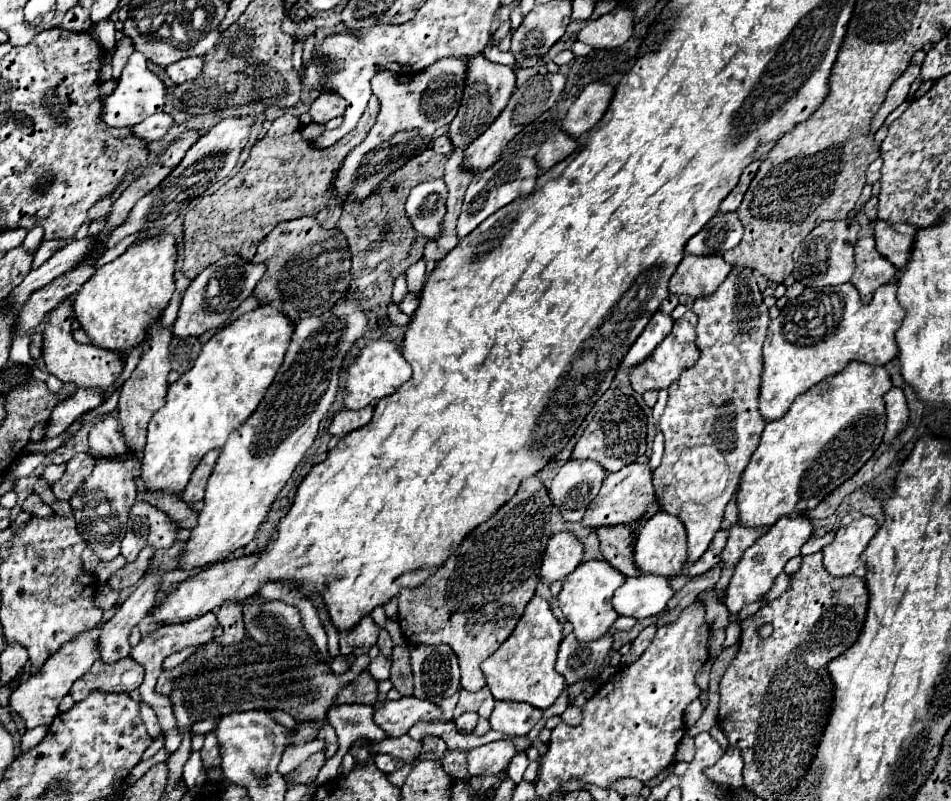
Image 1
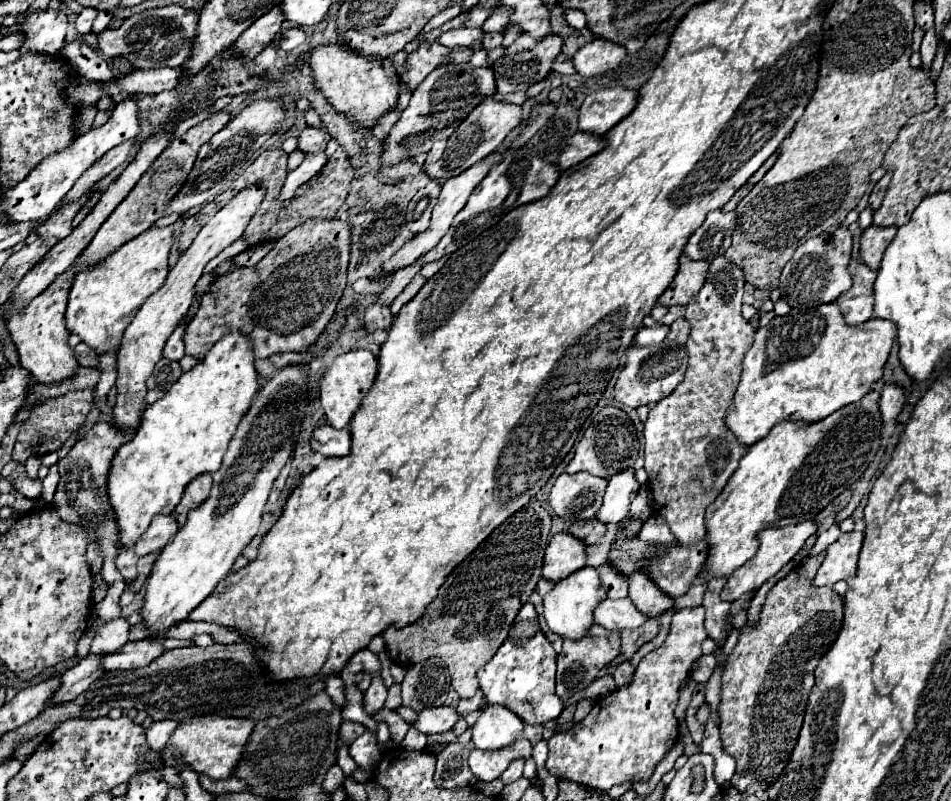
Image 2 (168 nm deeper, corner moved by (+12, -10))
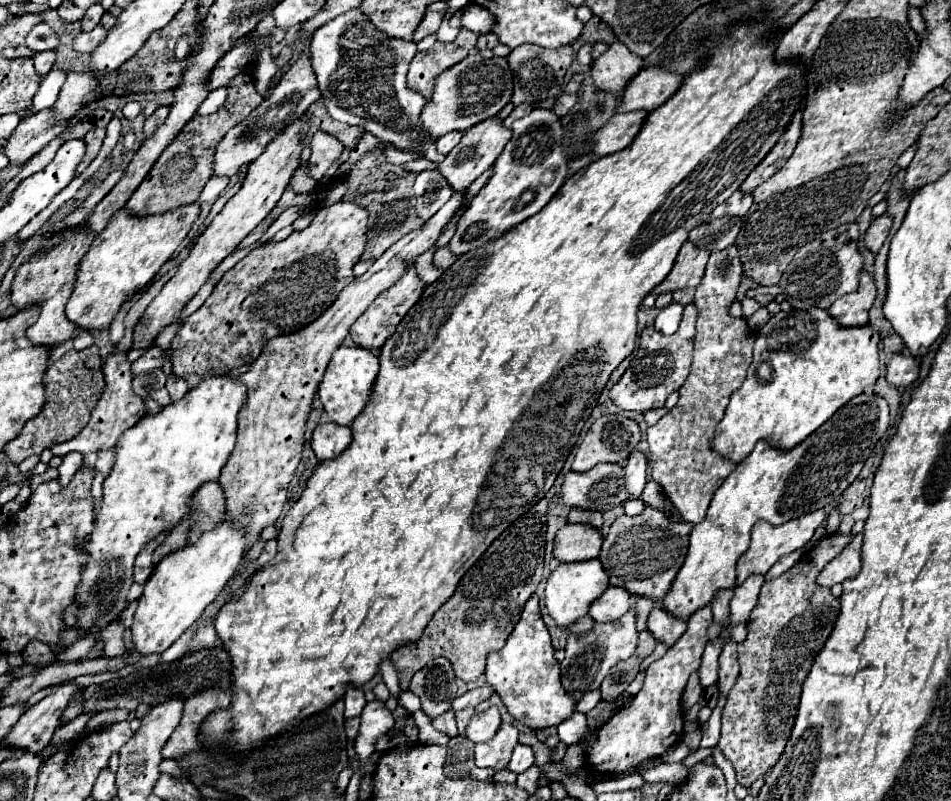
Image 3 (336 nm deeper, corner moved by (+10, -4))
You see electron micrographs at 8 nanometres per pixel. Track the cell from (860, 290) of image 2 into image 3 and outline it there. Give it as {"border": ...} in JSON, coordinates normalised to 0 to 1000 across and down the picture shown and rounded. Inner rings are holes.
{"border":[[[906,337],[902,362],[887,367],[881,372],[871,390],[881,400],[885,407],[906,407],[913,404],[913,390],[917,385],[917,377],[921,372],[921,357],[915,340]]]}

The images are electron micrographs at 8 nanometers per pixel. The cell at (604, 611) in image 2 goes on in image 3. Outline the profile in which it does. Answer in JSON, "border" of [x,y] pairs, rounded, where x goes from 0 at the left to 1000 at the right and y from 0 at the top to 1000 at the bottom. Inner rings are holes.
{"border":[[[641,732],[629,749],[623,752],[618,767],[627,777],[646,777],[652,774],[658,762],[662,762],[662,742],[658,742],[654,734]]]}

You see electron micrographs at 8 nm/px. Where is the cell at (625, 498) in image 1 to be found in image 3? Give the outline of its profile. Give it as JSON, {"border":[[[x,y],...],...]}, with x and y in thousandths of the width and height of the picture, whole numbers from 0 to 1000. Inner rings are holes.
{"border":[[[675,564],[662,567],[656,582],[656,599],[658,599],[658,612],[662,617],[662,624],[673,622],[675,609],[679,604],[679,569]]]}

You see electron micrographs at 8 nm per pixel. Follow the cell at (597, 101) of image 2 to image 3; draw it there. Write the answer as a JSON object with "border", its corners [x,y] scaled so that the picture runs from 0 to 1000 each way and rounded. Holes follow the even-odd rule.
{"border":[[[681,85],[673,87],[660,107],[654,112],[654,120],[650,122],[648,140],[665,140],[665,137],[688,137],[694,130],[705,122],[717,102],[715,92],[707,92],[694,85]]]}

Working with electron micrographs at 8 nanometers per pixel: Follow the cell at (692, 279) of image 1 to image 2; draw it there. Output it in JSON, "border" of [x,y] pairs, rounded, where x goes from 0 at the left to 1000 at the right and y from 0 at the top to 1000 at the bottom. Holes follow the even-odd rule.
{"border":[[[715,320],[715,335],[709,345],[707,355],[698,362],[698,367],[692,372],[696,382],[709,382],[709,380],[723,380],[732,365],[736,365],[740,350],[744,342],[744,327],[730,327],[723,320]]]}

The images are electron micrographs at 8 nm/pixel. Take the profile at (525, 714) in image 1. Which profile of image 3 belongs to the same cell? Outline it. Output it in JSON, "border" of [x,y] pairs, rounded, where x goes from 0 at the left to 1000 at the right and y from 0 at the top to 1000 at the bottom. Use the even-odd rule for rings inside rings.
{"border":[[[515,881],[511,889],[507,891],[501,891],[494,904],[492,904],[492,924],[496,926],[513,926],[515,921],[519,921],[519,916],[524,914],[528,904],[528,896],[526,896],[526,886],[522,881]]]}

